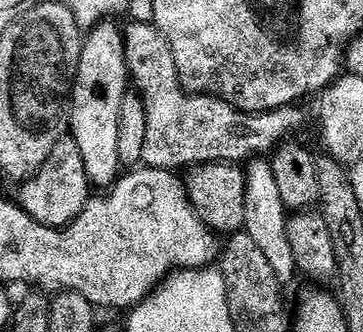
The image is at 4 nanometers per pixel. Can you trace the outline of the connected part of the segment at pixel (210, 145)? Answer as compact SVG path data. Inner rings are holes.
M154 24L151 25L143 25L140 29L134 30L133 36L139 41L139 45L129 45L130 57L128 60L130 76L134 84L136 86L138 84L140 89L144 91L151 101L153 109L153 111L150 109L147 117L145 133L145 161L150 168L183 171L183 168L186 170L188 167L212 163L243 163L256 155L267 155L277 150L290 138L287 136L294 129L302 127L303 113L299 107L275 109L272 113L244 113L242 109L236 109L228 101L221 101L217 97L192 96L186 89L182 88L171 40L162 29Z

